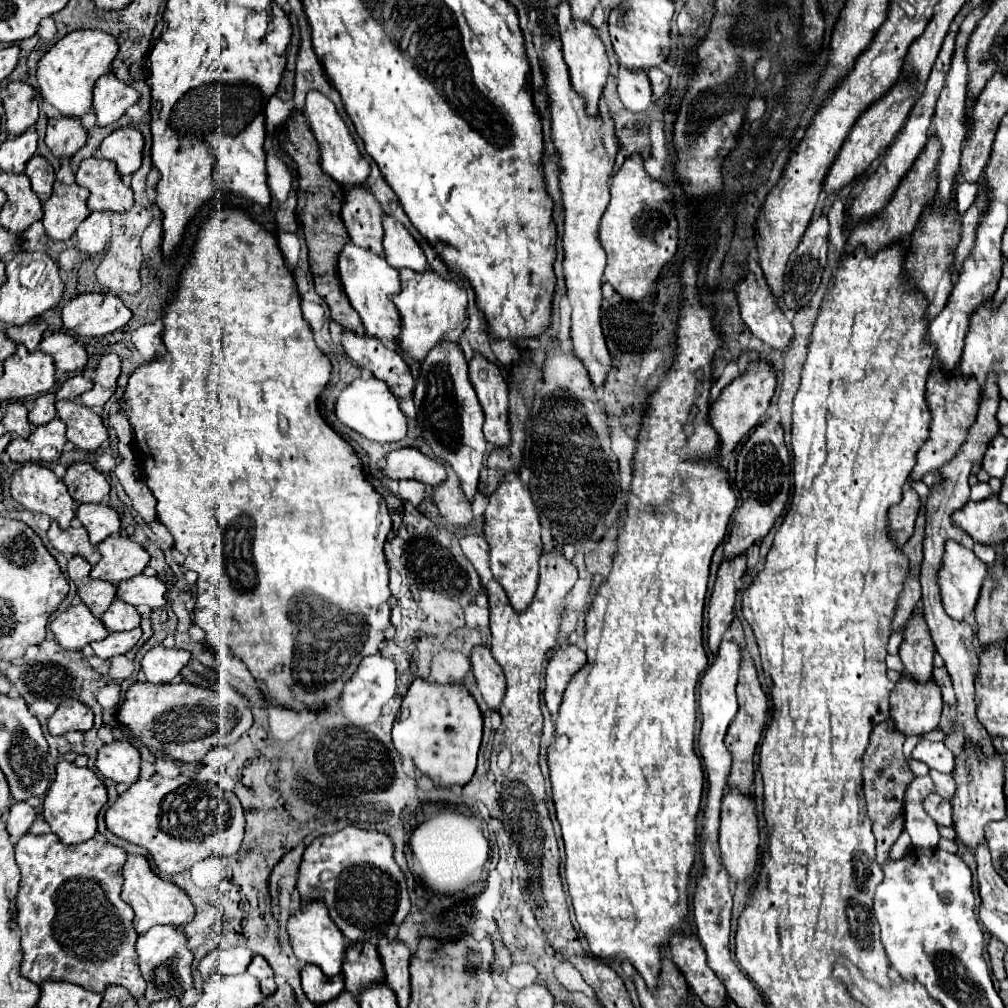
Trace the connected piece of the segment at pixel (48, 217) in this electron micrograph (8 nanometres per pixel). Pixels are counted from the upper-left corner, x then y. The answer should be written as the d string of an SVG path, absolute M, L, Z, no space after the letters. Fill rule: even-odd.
M54 182L50 198L42 204L42 224L50 240L68 240L74 234L74 228L78 228L78 224L86 220L86 216L90 214L90 210L86 208L86 198L86 188L78 184L66 186L62 182Z

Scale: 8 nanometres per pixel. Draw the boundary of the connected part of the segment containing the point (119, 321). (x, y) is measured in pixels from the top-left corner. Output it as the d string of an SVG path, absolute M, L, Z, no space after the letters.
M80 294L62 308L64 326L76 336L96 338L128 324L132 312L118 296Z

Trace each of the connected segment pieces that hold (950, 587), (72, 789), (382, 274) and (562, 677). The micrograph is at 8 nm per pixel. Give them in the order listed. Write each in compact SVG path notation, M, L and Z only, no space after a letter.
M954 540L946 542L946 554L942 560L942 570L938 572L938 584L942 588L942 602L944 602L944 610L948 616L956 618L956 620L967 620L973 623L972 627L976 630L975 622L975 606L978 602L980 588L986 580L986 564L982 560L978 560L974 556L974 552L964 550L962 546L958 546Z
M60 762L56 766L56 778L46 792L42 818L50 824L52 832L64 844L80 844L96 834L96 818L106 804L104 782L88 768L78 768L72 762Z
M352 240L346 242L346 246L342 248L342 252L338 256L338 272L340 272L344 292L348 294L354 310L360 314L366 332L380 340L396 342L398 332L400 332L400 326L398 326L400 316L398 316L398 310L396 310L396 304L392 302L392 298L402 290L400 272L394 270L392 266L388 266L386 258L382 258L366 248L354 246Z
M562 644L560 648L554 650L550 664L546 668L546 690L544 690L544 700L552 716L558 714L562 694L568 682L578 670L582 670L584 664L586 664L586 654L574 644Z

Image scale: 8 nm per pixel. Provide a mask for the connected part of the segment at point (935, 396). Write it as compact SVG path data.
M934 366L930 370L928 376L928 384L926 384L926 402L928 402L928 410L932 414L932 422L930 422L930 436L926 440L926 444L920 448L918 452L918 464L914 466L910 480L912 482L920 482L928 472L938 472L942 466L946 466L962 448L962 444L966 442L968 430L976 418L976 410L978 410L978 384L976 380L966 380L960 376L960 372L956 370L954 376L944 378L942 372Z

